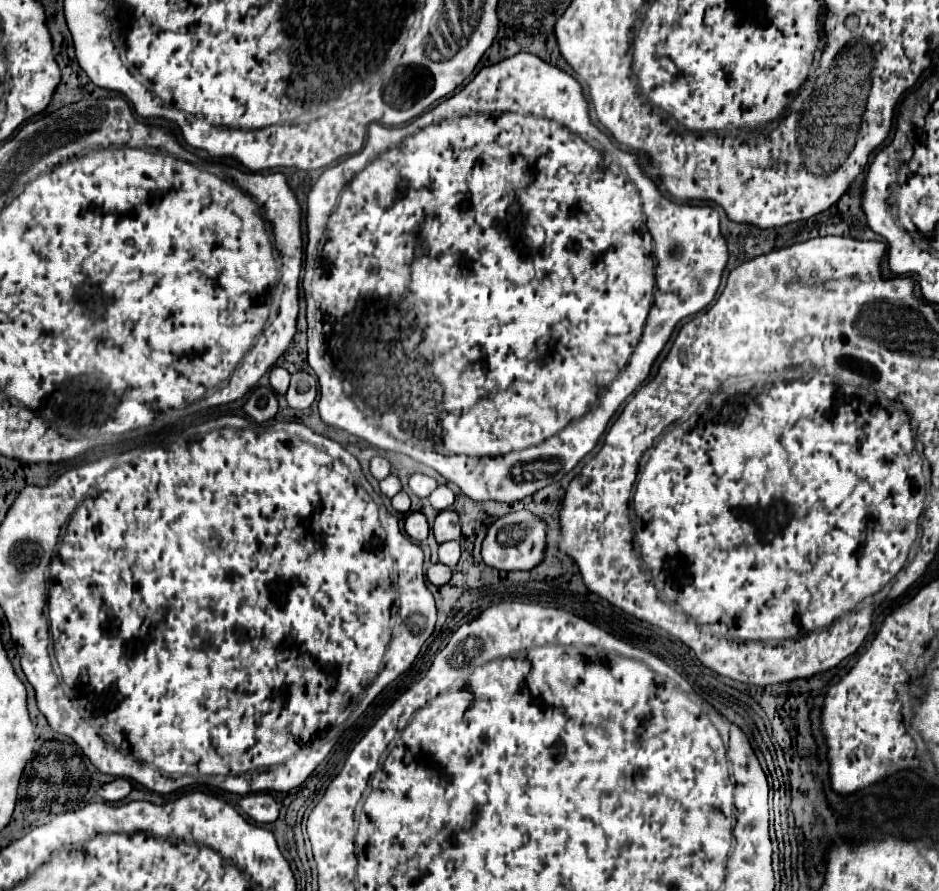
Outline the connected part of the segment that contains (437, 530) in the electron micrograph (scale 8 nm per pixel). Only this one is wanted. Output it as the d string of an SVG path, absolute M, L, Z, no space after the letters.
M445 509L437 515L433 523L433 533L437 543L445 541L455 541L461 537L461 525L459 525L459 515L453 509Z

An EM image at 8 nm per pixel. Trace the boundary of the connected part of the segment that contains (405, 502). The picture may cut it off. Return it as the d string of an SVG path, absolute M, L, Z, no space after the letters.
M399 491L399 493L391 499L391 503L393 503L393 509L399 511L399 513L407 513L407 511L409 511L409 505L411 505L409 495L407 495L405 491Z

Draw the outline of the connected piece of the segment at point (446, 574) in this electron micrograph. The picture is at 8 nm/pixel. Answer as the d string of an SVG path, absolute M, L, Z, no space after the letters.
M435 563L435 565L431 565L427 569L427 577L429 577L429 581L433 585L445 585L451 579L451 569L447 565L443 565L443 563Z

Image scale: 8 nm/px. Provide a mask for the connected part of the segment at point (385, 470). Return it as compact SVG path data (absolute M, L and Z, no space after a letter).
M375 457L373 461L371 461L371 475L375 477L375 479L385 479L391 471L391 463L385 459L385 457Z

